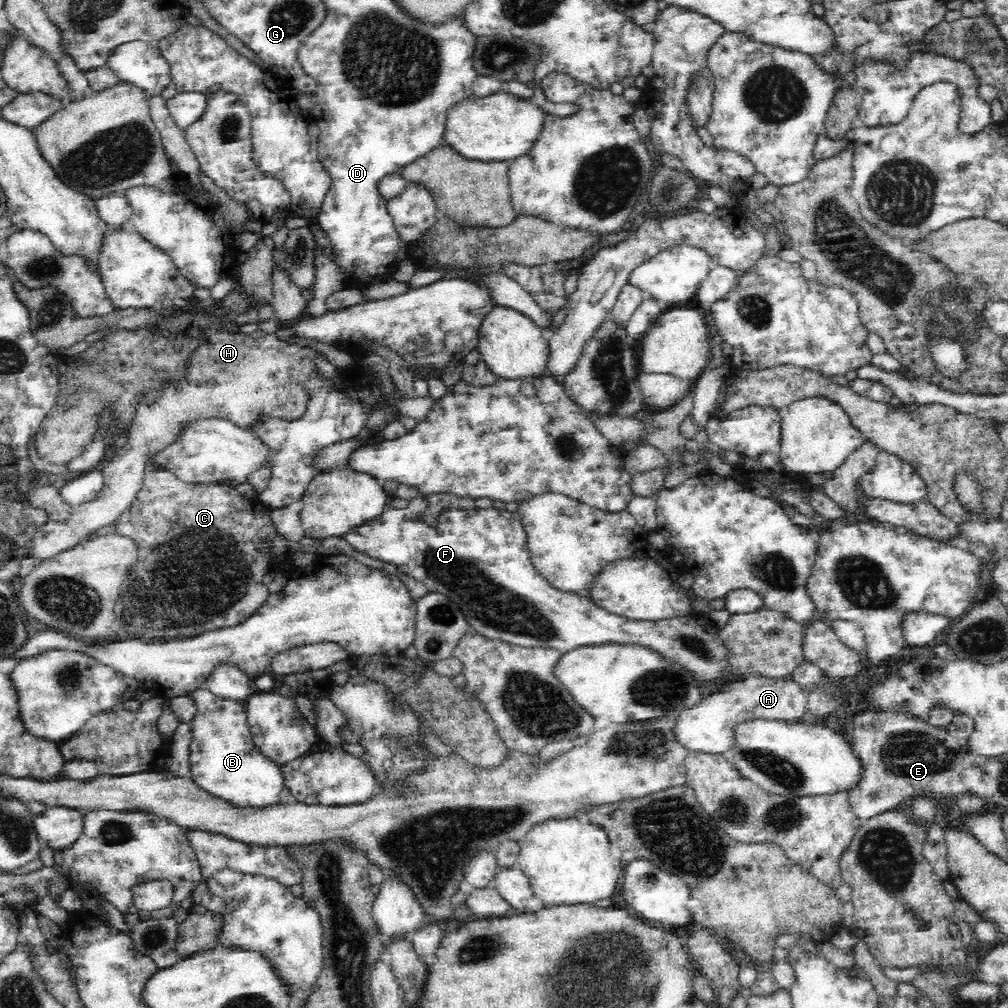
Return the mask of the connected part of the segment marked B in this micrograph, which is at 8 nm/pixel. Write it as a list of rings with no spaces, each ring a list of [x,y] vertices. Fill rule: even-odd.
[[[205,686],[196,688],[190,696],[197,700],[199,707],[199,714],[192,720],[194,740],[192,740],[189,757],[192,780],[204,787],[204,790],[228,799],[238,806],[270,806],[280,802],[280,794],[285,784],[284,773],[280,769],[280,764],[256,747],[252,733],[249,731],[246,703],[217,696]]]

